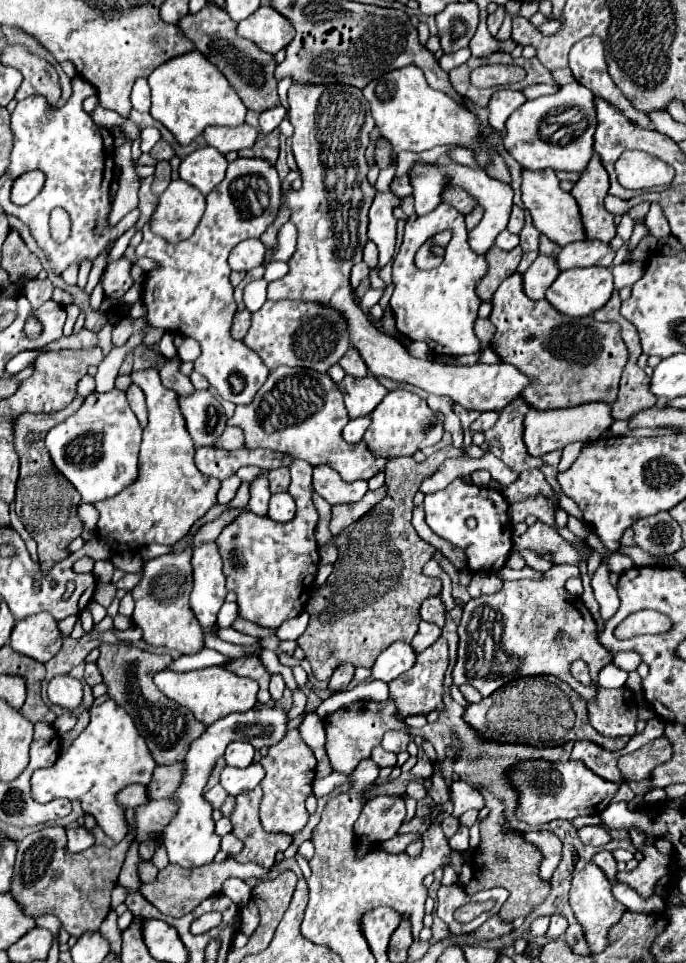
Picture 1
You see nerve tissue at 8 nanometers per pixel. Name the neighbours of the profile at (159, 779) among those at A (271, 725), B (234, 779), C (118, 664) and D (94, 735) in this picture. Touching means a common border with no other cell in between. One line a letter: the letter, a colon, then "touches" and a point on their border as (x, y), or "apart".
A: touches (181, 780)
B: apart
C: touches (171, 763)
D: touches (152, 776)

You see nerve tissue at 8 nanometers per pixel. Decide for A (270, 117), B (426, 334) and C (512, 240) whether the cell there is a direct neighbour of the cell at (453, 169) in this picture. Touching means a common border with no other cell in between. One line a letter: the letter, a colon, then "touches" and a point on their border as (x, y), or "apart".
A: apart
B: touches (470, 246)
C: touches (497, 236)

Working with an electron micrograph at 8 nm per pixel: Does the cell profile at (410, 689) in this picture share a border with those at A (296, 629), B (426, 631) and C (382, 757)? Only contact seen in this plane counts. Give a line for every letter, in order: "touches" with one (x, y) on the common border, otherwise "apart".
A: apart
B: touches (429, 645)
C: apart

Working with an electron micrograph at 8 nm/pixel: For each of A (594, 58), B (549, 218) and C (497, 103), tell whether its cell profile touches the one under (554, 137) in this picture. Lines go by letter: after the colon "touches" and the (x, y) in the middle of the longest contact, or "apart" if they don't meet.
A: touches (586, 87)
B: touches (539, 169)
C: touches (510, 114)

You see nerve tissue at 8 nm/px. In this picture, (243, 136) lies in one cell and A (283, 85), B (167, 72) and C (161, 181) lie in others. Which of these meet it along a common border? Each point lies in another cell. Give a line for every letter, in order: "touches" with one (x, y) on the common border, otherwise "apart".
A: apart
B: touches (223, 125)
C: apart

